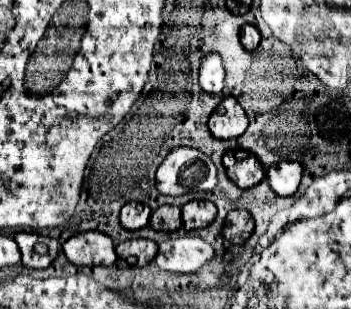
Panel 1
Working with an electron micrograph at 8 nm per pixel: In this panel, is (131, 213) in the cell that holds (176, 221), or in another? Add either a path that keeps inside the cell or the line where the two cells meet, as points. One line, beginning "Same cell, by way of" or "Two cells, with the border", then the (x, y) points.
Two cells, with the border (149, 226), (149, 219), (151, 218), (153, 208)

